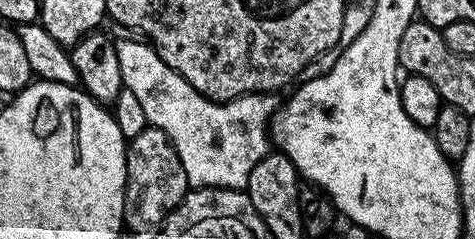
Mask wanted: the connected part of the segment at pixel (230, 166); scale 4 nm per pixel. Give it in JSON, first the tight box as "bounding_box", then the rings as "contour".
{"bounding_box":[117,41,279,190],"contour":[[[117,41],[124,89],[138,97],[149,125],[167,134],[179,155],[179,163],[183,163],[190,186],[244,190],[255,163],[270,152],[271,122],[279,108],[278,98],[272,93],[249,93],[234,101],[209,101],[187,79],[167,67],[152,45],[141,41]]]}

